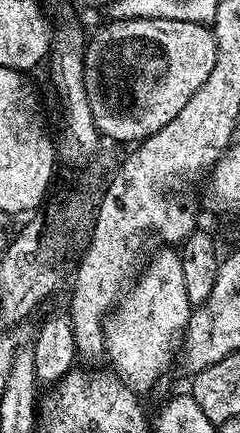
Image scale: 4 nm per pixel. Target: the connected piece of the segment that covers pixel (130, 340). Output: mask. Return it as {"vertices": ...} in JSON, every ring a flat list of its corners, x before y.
{"vertices":[[171,248,163,249,167,250,159,250,152,256,143,275,142,270,138,275,139,282,130,283,114,310,103,319,103,348,106,357,111,357,110,369,140,396,153,389,159,377,170,368,171,361,174,358,176,361,193,309,185,296,178,253]]}

